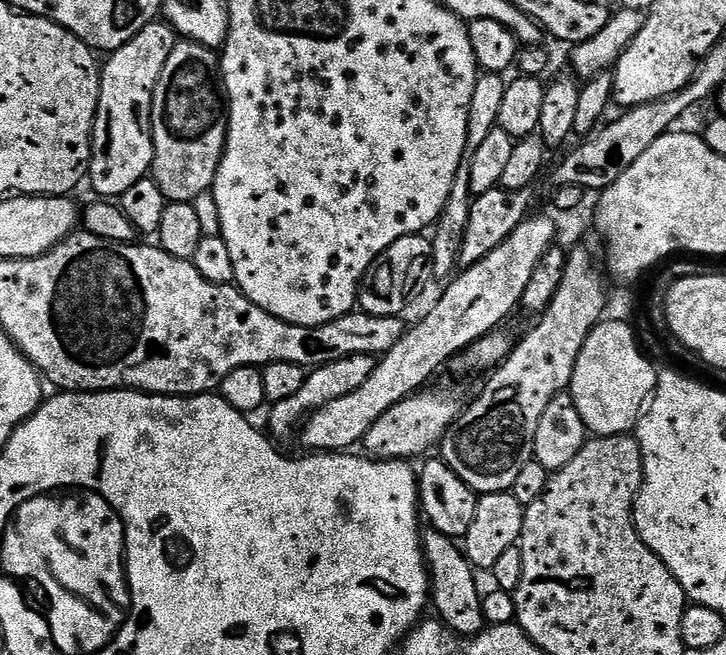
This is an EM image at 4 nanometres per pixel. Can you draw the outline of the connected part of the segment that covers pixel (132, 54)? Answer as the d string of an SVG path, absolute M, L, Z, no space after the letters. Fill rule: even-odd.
M153 22L103 61L100 97L92 123L92 157L86 173L97 197L119 198L134 182L151 173L152 159L156 157L152 145L152 95L177 43L178 35L171 25Z

